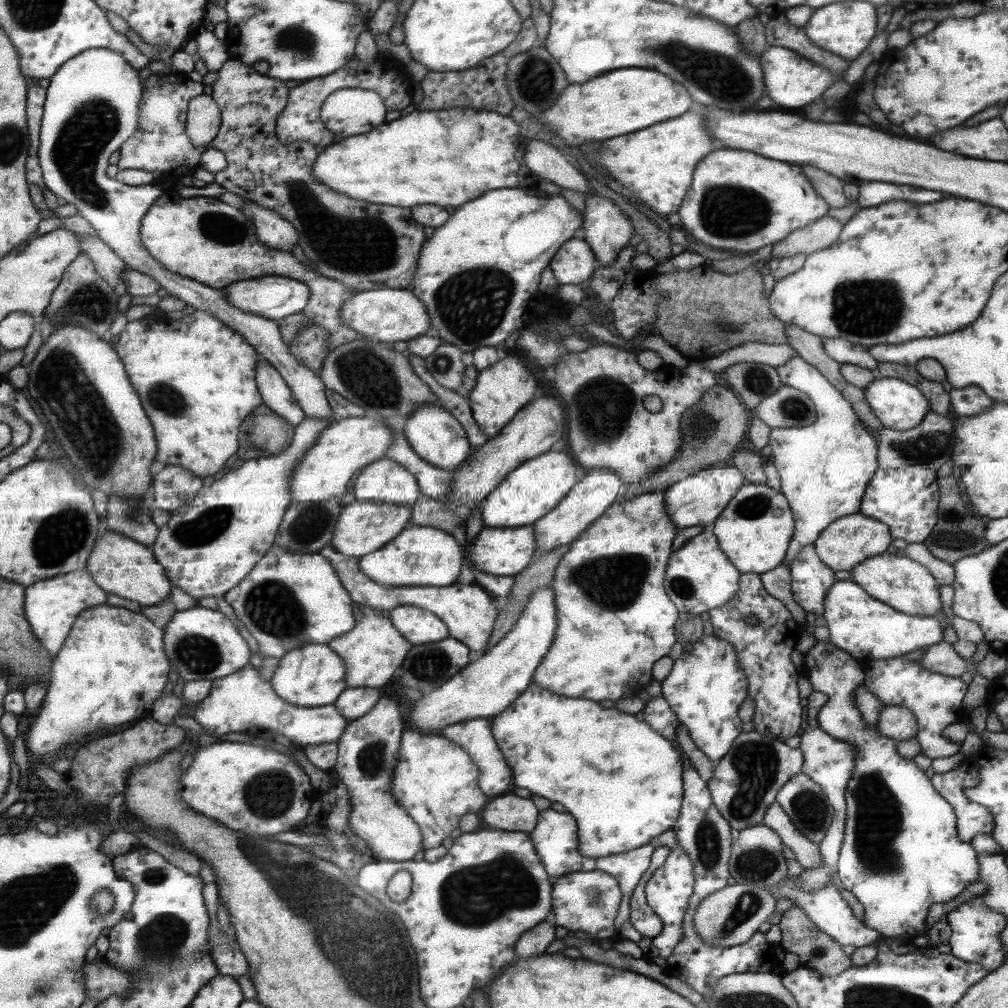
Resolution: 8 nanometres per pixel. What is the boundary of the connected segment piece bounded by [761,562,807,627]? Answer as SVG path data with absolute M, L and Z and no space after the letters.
M783 562L761 575L764 589L774 598L781 599L793 611L793 618L797 619L803 627L806 626L807 612L794 600L794 593L792 593L790 567Z

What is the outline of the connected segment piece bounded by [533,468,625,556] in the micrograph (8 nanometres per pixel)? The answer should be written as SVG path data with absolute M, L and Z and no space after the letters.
M590 468L585 479L573 486L572 492L558 504L556 509L551 510L533 524L534 534L537 535L538 540L536 554L542 556L576 541L594 521L605 513L609 506L614 504L614 501L620 498L620 494L624 491L624 484L622 478L618 478L618 474L614 474L610 468Z

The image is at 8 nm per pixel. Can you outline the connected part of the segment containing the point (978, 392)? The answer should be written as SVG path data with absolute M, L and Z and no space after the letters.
M976 386L951 389L949 394L952 410L959 417L970 417L989 412L989 409L995 404L990 396L986 396L982 389Z

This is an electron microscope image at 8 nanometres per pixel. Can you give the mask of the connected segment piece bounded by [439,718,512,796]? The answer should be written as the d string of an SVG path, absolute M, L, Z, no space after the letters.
M476 718L466 720L466 722L458 722L458 724L450 724L439 733L448 738L450 742L457 743L457 746L460 746L473 759L474 765L479 770L478 787L486 795L507 795L510 792L512 772L510 772L510 766L504 762L504 755L502 755L502 751L497 746L498 742L494 738L491 719Z

